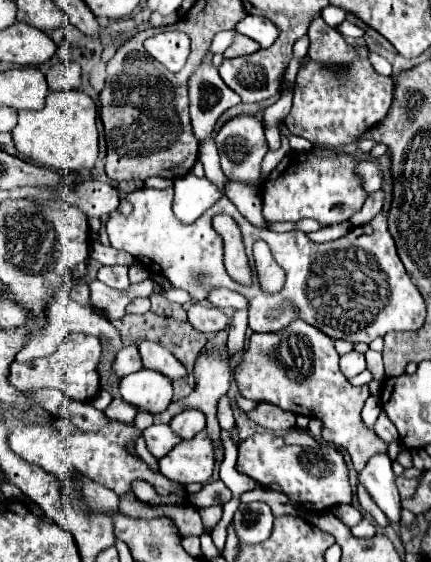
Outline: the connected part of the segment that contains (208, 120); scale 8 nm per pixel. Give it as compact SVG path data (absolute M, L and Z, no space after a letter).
M203 60L189 76L189 114L197 140L213 134L219 116L239 102L241 98L225 86L211 60Z

